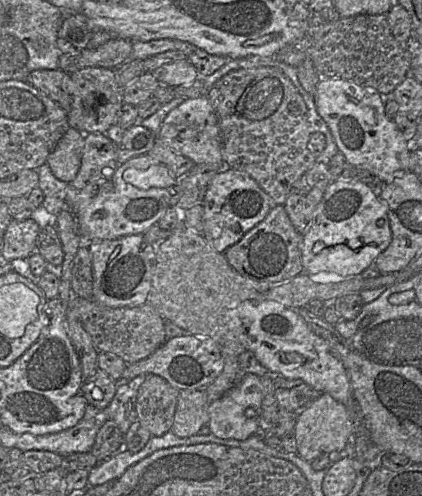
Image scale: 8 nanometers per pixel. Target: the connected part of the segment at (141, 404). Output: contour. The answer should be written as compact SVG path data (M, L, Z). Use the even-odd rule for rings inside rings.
M147 374L136 399L137 420L151 436L171 431L179 390L158 375Z

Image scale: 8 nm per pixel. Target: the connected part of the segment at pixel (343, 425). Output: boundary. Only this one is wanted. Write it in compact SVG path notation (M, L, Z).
M322 393L297 413L294 434L297 442L297 454L306 461L312 461L323 453L332 453L344 449L353 438L351 412L345 405L331 395Z

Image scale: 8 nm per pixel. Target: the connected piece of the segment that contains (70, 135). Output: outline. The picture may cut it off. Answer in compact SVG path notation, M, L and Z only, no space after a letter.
M69 127L49 154L46 164L57 179L69 183L76 177L81 165L84 139L85 134Z

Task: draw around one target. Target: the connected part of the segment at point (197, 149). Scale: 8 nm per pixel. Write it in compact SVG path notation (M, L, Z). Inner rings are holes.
M206 95L185 99L172 109L163 120L157 139L195 164L223 164L218 120Z

